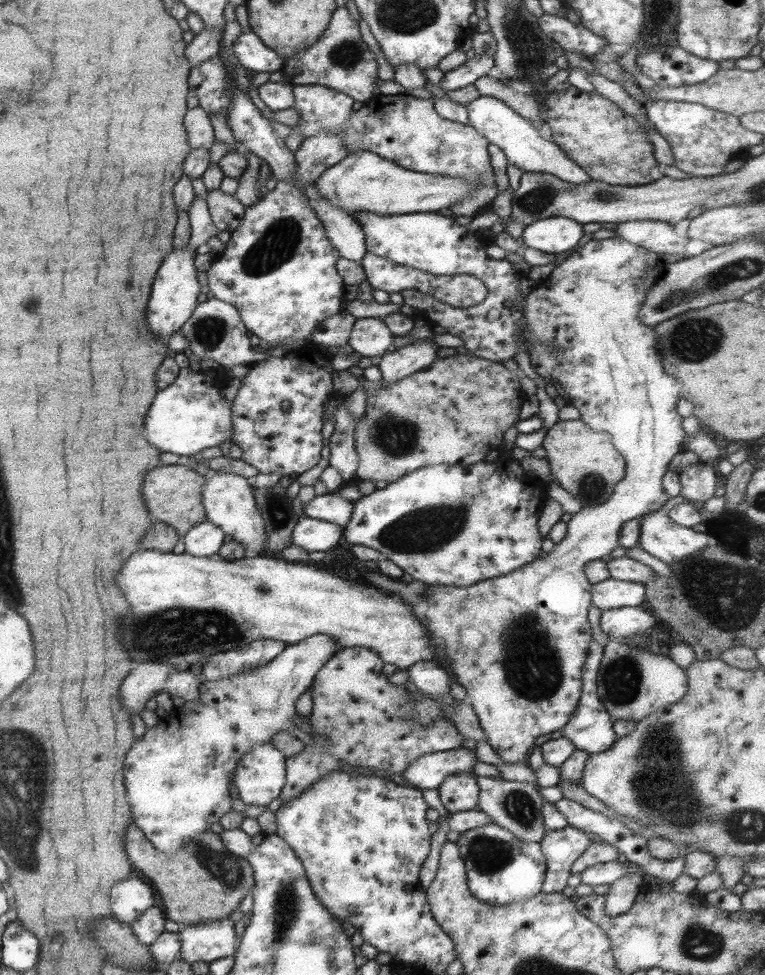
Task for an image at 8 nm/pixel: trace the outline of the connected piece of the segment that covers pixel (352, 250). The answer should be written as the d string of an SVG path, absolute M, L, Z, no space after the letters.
M314 182L304 184L304 195L314 210L315 216L323 225L330 243L338 250L339 257L357 262L361 266L361 258L363 254L366 254L361 225L344 210L337 208L334 204L328 204L328 200L323 200L316 192Z

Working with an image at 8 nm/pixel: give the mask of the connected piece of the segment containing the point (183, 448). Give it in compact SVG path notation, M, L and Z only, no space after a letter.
M188 366L178 369L175 380L155 394L151 410L147 412L147 442L161 452L171 452L185 458L231 440L231 403L221 396L221 384L217 377L209 377L201 370L193 371Z

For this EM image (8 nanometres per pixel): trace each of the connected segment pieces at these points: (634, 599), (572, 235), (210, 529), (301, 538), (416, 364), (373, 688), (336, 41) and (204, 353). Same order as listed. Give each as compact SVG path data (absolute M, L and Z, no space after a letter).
M607 577L592 584L591 610L639 606L644 599L644 585Z
M549 217L530 222L520 235L524 247L557 255L570 248L575 250L583 234L578 222L565 217Z
M205 520L182 537L184 552L197 558L213 556L223 543L224 536L223 530Z
M300 517L291 533L291 544L300 546L308 552L325 552L337 546L342 528L335 523Z
M419 340L417 344L408 344L393 352L378 357L376 366L381 372L380 384L393 384L418 370L423 370L437 358L435 346L431 340Z
M355 645L335 651L335 654L332 654L323 666L315 671L310 684L312 707L308 719L313 742L305 746L299 754L286 757L285 784L278 795L281 804L285 805L297 799L305 789L323 777L341 772L345 764L357 766L362 772L368 772L370 769L383 770L397 778L409 764L425 754L463 748L463 737L457 733L451 721L431 721L421 726L410 719L410 712L406 707L408 692L403 686L387 681L387 677L381 671L383 664L384 662L373 651Z
M336 7L317 42L283 61L280 71L287 83L297 86L321 85L346 94L353 101L364 102L373 94L377 78L375 54L361 41L359 27L345 7Z
M208 298L205 302L197 304L191 317L181 326L179 332L183 333L189 350L197 358L215 361L224 373L235 364L252 365L271 357L267 352L251 347L247 330L241 323L237 309L218 299Z

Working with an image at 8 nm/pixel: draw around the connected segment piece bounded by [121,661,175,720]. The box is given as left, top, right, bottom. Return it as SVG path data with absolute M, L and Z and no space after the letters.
M151 661L139 664L131 670L131 674L127 674L127 678L121 684L121 702L127 708L130 720L132 716L138 715L149 698L164 691L165 681L174 670L175 666L172 664Z

